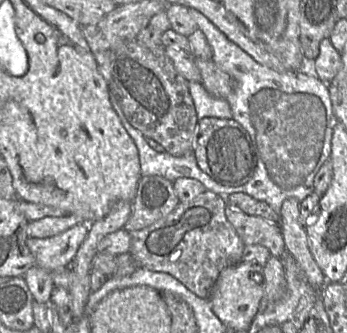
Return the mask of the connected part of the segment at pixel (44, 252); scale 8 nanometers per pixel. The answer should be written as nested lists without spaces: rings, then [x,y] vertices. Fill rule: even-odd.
[[[79,223],[61,234],[48,238],[27,238],[26,245],[35,258],[35,266],[23,276],[34,302],[50,304],[55,287],[53,274],[71,265],[88,234],[88,224]]]

